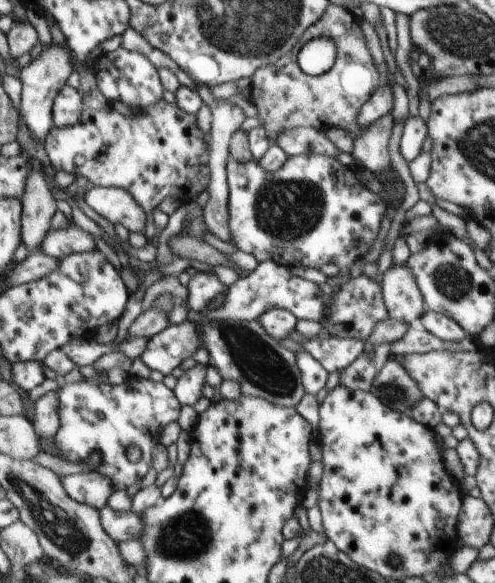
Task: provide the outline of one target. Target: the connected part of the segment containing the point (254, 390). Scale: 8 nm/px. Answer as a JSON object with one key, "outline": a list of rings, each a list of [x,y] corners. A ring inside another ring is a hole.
{"outline":[[[191,307],[188,321],[199,323],[203,331],[207,331],[206,348],[210,352],[209,365],[218,369],[223,380],[239,381],[242,395],[255,395],[261,399],[281,407],[296,407],[305,395],[305,387],[301,381],[301,369],[297,367],[295,353],[282,347],[274,337],[271,337],[260,321],[209,319],[207,312],[195,311]]]}

